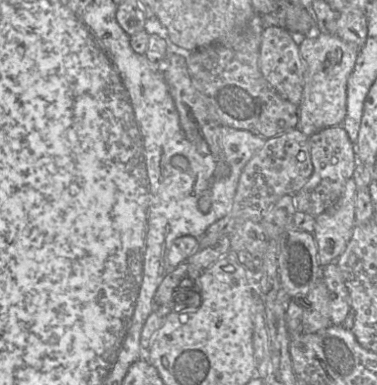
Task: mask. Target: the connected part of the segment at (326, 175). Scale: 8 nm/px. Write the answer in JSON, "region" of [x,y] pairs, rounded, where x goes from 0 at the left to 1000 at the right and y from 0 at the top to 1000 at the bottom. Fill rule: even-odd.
{"region":[[[897,325],[851,335],[820,353],[830,447],[809,481],[782,504],[785,548],[833,564],[881,538],[905,509],[918,473],[936,460],[947,426],[942,377],[918,338]]]}

